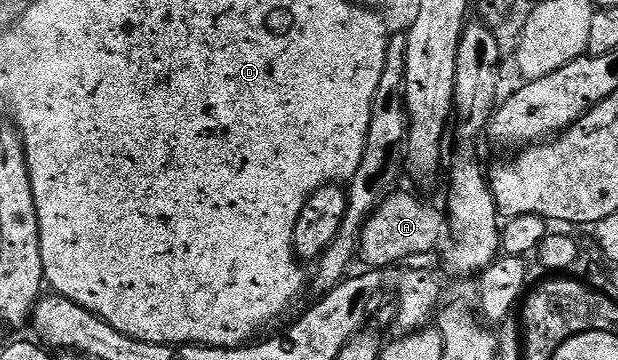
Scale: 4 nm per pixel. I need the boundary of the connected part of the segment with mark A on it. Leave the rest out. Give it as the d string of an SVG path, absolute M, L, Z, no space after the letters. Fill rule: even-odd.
M394 190L369 216L361 231L359 260L369 270L380 270L400 265L408 256L425 256L450 239L451 233L444 211L420 204L409 192ZM445 240L445 242L444 242ZM441 244L441 245L440 245Z

